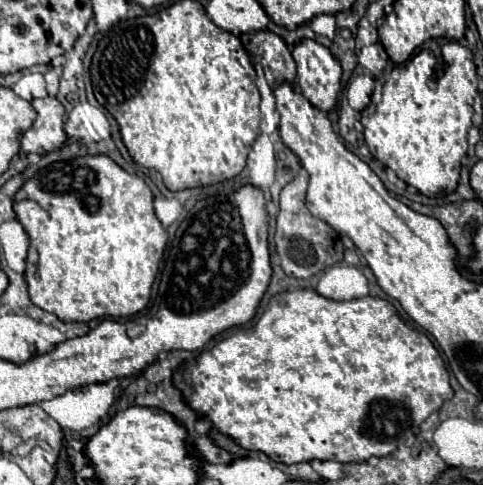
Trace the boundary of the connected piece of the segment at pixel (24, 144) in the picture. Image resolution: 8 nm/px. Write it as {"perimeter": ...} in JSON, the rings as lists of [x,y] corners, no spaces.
{"perimeter":[[[53,96],[35,98],[31,100],[31,104],[37,112],[37,118],[33,126],[21,136],[21,148],[25,152],[37,154],[47,154],[61,148],[67,140],[67,134],[63,130],[63,104]]]}

